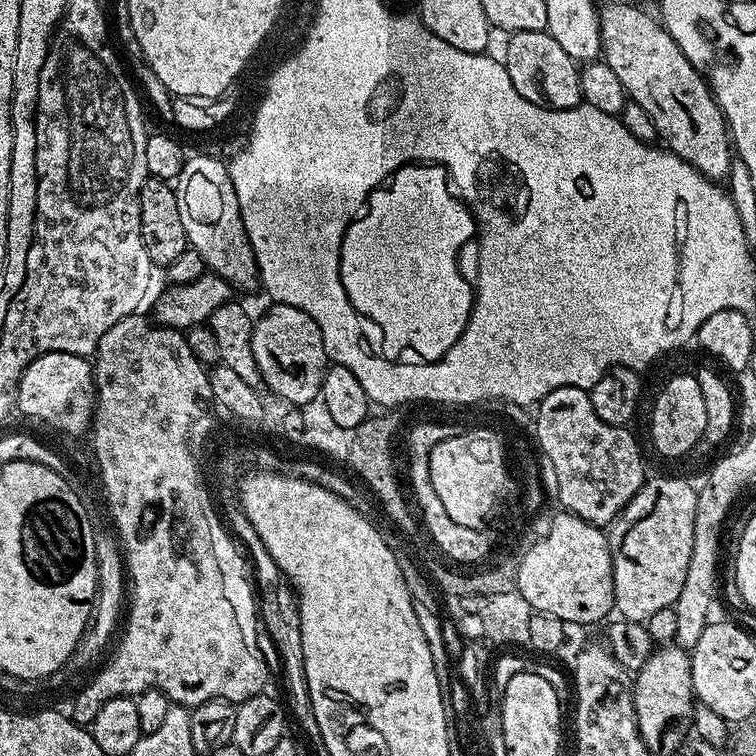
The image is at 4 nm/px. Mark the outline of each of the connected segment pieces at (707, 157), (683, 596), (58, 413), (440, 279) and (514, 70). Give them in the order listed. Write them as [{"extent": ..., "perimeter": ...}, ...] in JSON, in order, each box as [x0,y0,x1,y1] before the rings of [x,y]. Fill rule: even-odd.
[{"extent":[599,4,734,181],"perimeter":[[[608,4],[605,8],[603,5],[599,13],[603,63],[614,70],[631,103],[646,110],[657,137],[665,140],[669,151],[699,169],[708,180],[727,181],[732,171],[734,145],[724,111],[712,95],[708,81],[682,54],[678,42],[674,42],[655,15],[647,16],[632,4]]]},{"extent":[674,484,730,652],"perimeter":[[[703,484],[697,491],[694,550],[691,552],[686,582],[683,584],[682,591],[674,605],[678,618],[678,630],[674,642],[677,647],[683,648],[687,652],[691,651],[692,647],[697,644],[702,630],[710,622],[710,610],[714,602],[716,580],[718,578],[720,534],[724,526],[724,520],[727,520],[730,514],[730,511],[724,508],[724,504],[720,504],[720,496],[716,496],[716,504],[712,504],[712,492],[716,492],[716,488],[708,488]],[[703,492],[708,492],[708,496],[704,496]]]},{"extent":[16,352,96,436],"perimeter":[[[47,352],[34,358],[34,362],[24,368],[20,379],[16,408],[32,420],[45,420],[50,427],[60,432],[69,432],[72,436],[79,432],[87,433],[96,414],[93,365],[85,357],[69,352]]]},{"extent":[340,164,478,362],"perimeter":[[[407,164],[406,167],[400,168],[397,170],[394,175],[390,177],[390,179],[381,184],[380,187],[375,188],[373,190],[372,195],[368,197],[368,202],[366,207],[363,209],[363,212],[361,215],[357,216],[355,220],[352,221],[351,224],[349,224],[348,229],[346,230],[346,234],[344,235],[344,241],[342,242],[342,246],[340,247],[340,277],[342,278],[342,286],[346,286],[346,294],[350,298],[350,302],[354,307],[356,307],[357,313],[365,321],[373,320],[374,323],[377,324],[378,327],[380,327],[380,336],[382,339],[384,339],[384,348],[383,351],[388,354],[393,354],[392,352],[404,352],[409,348],[412,352],[417,352],[419,359],[424,362],[431,362],[434,360],[440,360],[444,357],[444,355],[449,352],[452,347],[454,346],[454,342],[458,342],[458,338],[462,338],[462,330],[466,330],[466,322],[470,318],[470,314],[472,313],[472,304],[474,301],[474,284],[471,279],[468,280],[466,277],[463,276],[462,273],[460,273],[460,251],[463,250],[464,247],[467,246],[468,243],[473,243],[474,237],[477,235],[478,232],[478,225],[474,217],[472,217],[472,210],[471,207],[461,197],[457,196],[449,179],[445,178],[443,175],[443,172],[436,171],[435,168],[415,168],[413,164]]]},{"extent":[502,30,581,110],"perimeter":[[[534,30],[514,32],[507,37],[507,40],[508,45],[504,48],[502,59],[510,74],[510,82],[514,86],[514,90],[518,90],[518,94],[522,94],[522,98],[526,98],[526,102],[534,102],[534,106],[553,108],[554,110],[570,110],[581,104],[581,69],[578,67],[577,61],[572,60],[570,54],[566,54],[566,50],[562,50],[562,46],[558,46],[558,42],[554,42],[554,38],[547,30],[542,32],[535,32]]]}]

